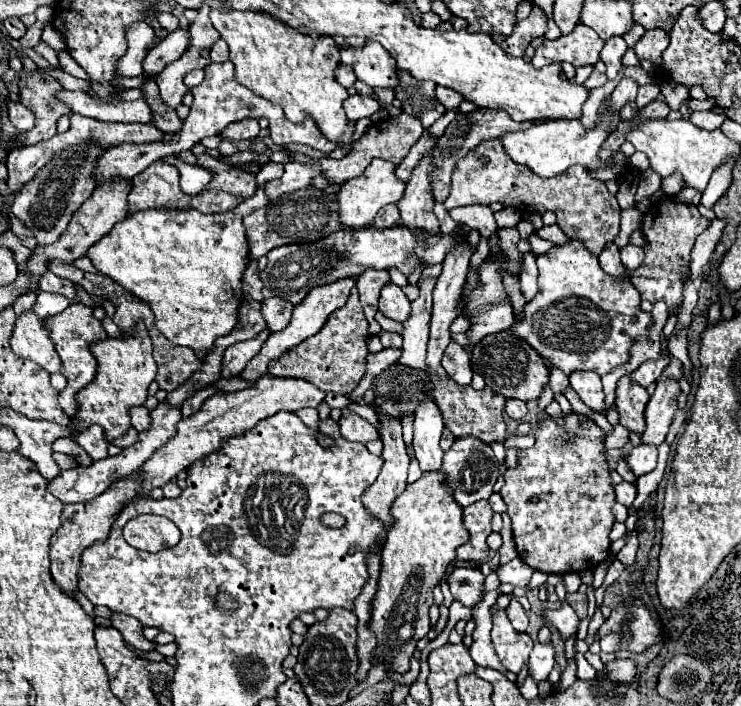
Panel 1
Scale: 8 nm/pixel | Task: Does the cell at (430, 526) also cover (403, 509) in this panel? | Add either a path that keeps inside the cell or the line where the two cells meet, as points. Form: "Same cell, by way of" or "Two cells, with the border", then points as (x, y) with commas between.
Same cell, by way of (418, 519)

